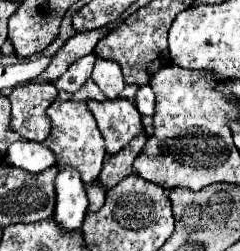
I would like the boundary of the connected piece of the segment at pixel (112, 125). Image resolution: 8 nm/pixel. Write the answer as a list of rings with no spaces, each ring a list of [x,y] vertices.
[[[113,99],[113,101],[103,101],[103,103],[89,101],[87,107],[97,117],[97,127],[105,139],[105,153],[107,155],[115,155],[119,149],[123,149],[135,135],[139,135],[139,131],[143,127],[141,115],[135,109],[135,103],[129,99]]]

